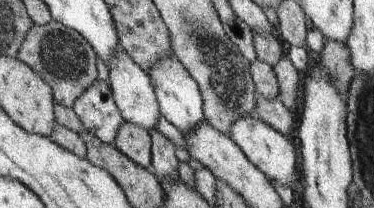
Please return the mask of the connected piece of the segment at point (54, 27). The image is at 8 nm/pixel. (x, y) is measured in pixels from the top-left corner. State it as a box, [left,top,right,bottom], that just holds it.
[18,19,97,108]

